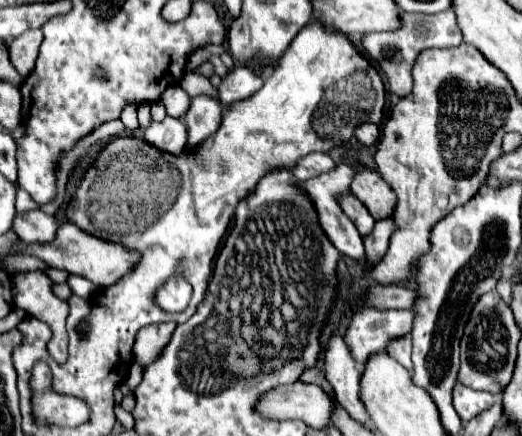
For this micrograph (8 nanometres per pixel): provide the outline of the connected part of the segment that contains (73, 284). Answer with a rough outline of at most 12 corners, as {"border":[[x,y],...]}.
{"border":[[70,276],[74,294],[90,300],[100,290],[80,276]]}

